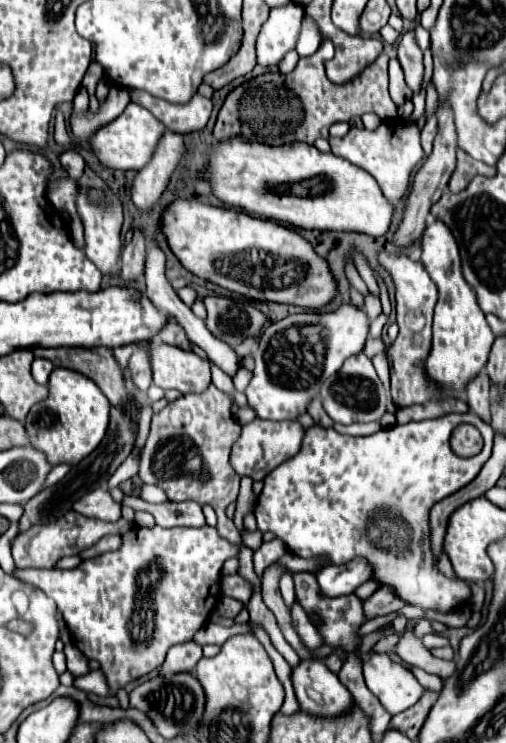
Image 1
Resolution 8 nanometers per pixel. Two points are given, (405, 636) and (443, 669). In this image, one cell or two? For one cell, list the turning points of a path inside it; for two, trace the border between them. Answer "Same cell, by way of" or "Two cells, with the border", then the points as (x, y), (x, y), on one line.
Same cell, by way of (438, 665)

